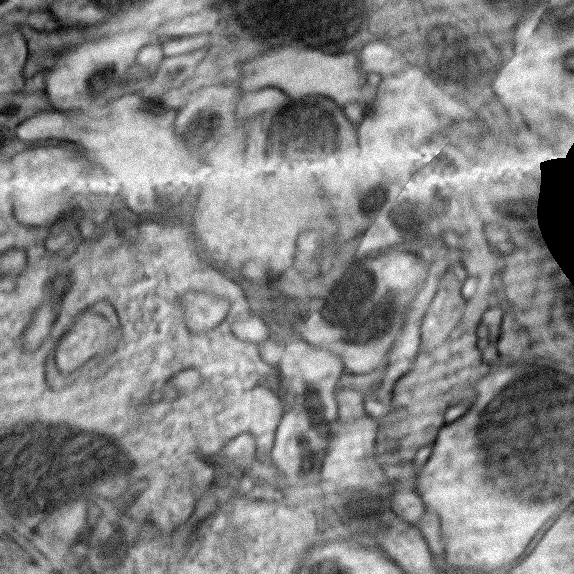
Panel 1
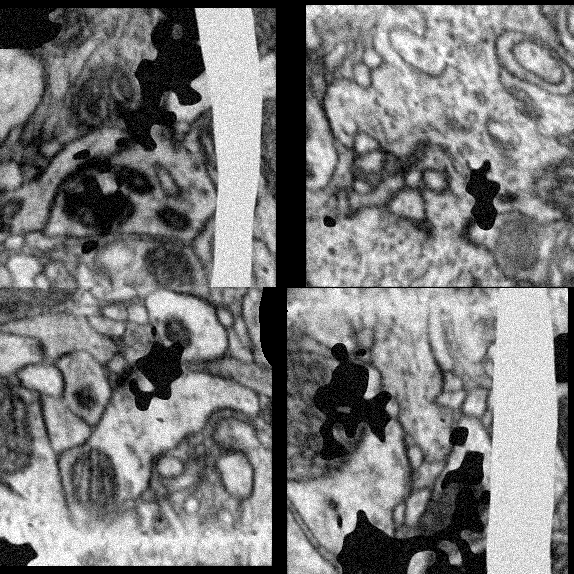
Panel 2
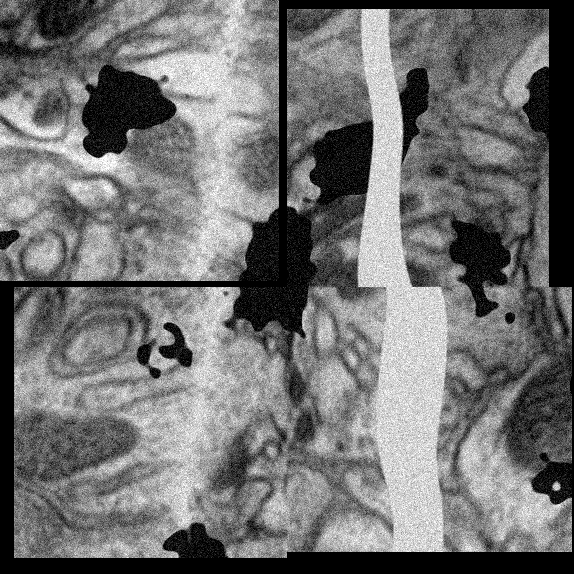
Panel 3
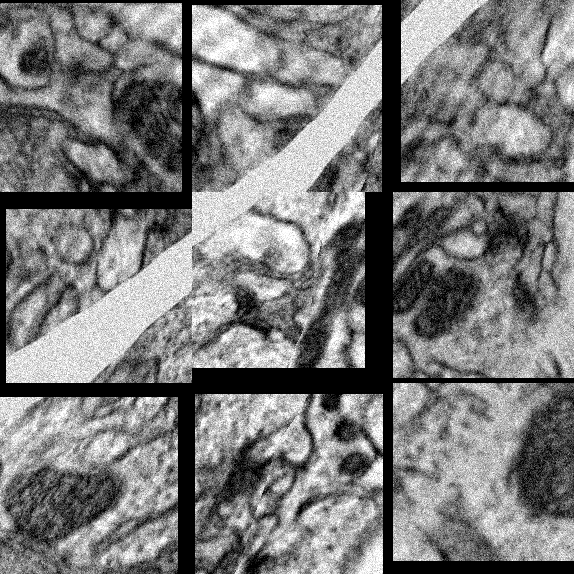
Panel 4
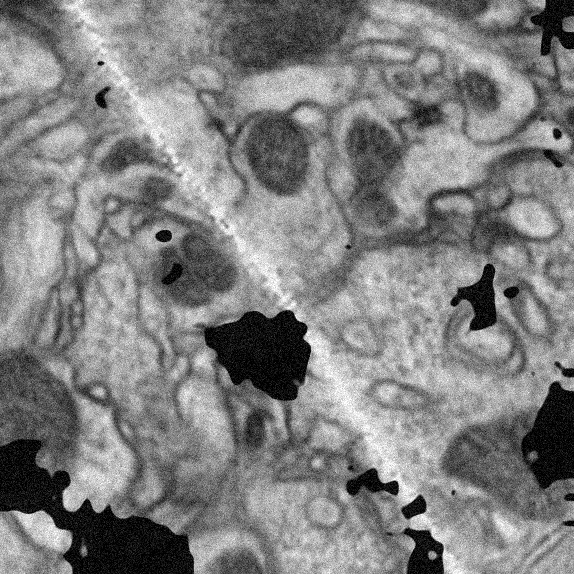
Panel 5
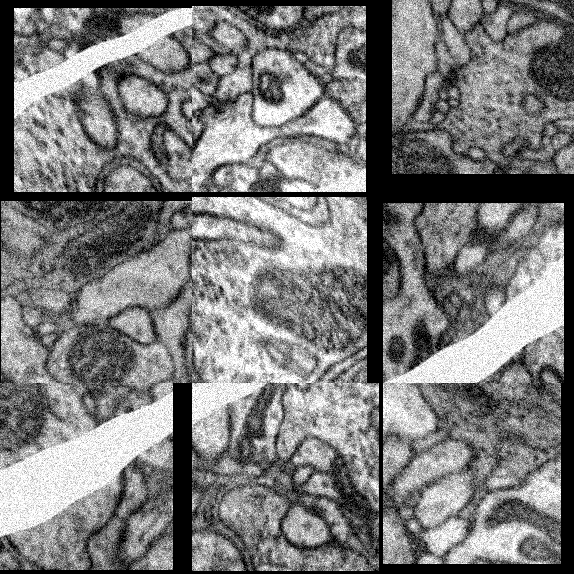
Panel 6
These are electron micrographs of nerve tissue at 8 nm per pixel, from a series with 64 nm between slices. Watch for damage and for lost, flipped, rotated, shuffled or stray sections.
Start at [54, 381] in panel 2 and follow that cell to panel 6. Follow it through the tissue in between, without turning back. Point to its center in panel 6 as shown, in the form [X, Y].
[136, 324]

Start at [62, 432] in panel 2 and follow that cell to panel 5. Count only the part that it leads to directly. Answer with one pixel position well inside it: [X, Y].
[342, 183]

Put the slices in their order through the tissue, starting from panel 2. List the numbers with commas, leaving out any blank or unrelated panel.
2, 1, 5, 6, 3, 4

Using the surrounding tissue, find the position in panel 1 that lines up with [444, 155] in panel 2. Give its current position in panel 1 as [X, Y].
[197, 412]

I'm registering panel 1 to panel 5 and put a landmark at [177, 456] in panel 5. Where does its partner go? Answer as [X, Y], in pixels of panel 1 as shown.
[377, 475]

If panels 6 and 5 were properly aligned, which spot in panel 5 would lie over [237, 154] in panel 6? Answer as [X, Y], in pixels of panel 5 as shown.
[455, 180]

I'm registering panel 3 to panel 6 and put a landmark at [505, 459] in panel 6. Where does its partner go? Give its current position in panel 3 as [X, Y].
[439, 120]

